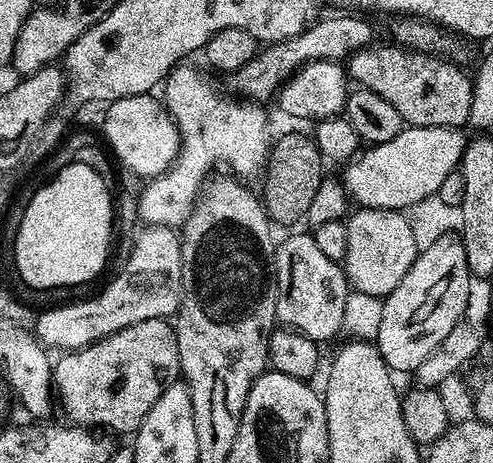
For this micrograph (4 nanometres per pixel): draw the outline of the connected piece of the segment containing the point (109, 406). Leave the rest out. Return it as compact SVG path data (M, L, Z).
M166 319L141 321L79 351L68 351L53 363L57 403L72 424L108 432L139 430L141 421L157 405L157 397L180 378L174 326Z

